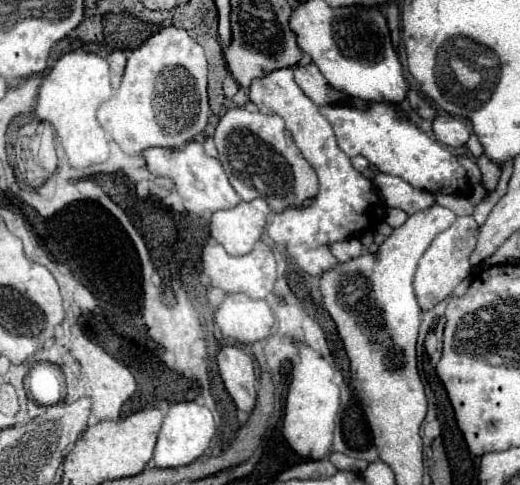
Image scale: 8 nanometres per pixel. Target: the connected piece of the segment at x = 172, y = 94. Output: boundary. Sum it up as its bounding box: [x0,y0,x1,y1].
[98,25,210,155]

